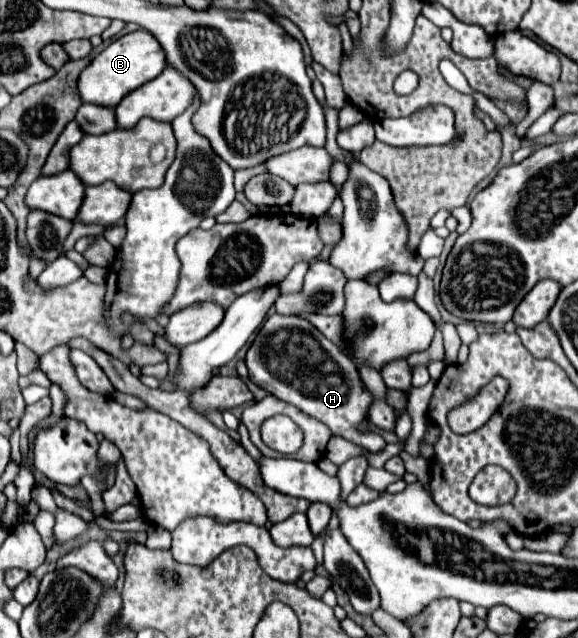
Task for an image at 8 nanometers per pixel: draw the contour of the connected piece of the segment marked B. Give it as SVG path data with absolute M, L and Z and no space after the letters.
M138 29L134 33L128 33L114 43L110 43L96 59L80 73L78 77L78 93L82 103L92 105L104 105L114 109L122 97L126 97L130 91L138 89L140 85L148 83L150 79L158 77L166 67L166 55L156 41L156 37L150 31Z

